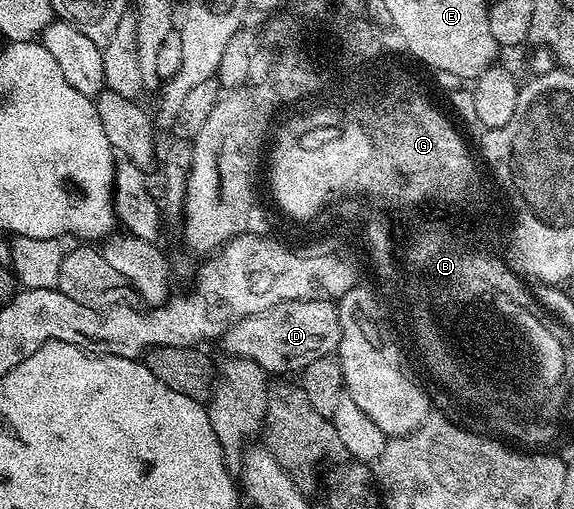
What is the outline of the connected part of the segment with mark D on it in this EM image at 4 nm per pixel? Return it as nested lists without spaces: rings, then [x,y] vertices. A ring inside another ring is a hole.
[[[331,298],[291,299],[274,305],[257,315],[237,319],[222,336],[229,356],[253,359],[267,373],[284,375],[287,371],[303,372],[310,361],[331,355],[339,348],[342,336],[342,311]]]

